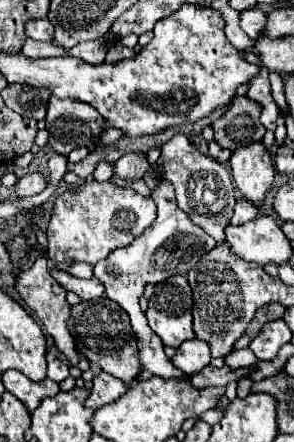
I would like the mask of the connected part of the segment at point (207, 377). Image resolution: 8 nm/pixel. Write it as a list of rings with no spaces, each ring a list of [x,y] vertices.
[[[206,366],[202,372],[190,376],[190,382],[196,386],[196,388],[204,388],[204,386],[226,386],[230,382],[236,382],[238,378],[250,374],[252,370],[250,368],[242,368],[242,370],[232,370],[230,366],[222,366],[222,368],[212,368],[212,366]]]

